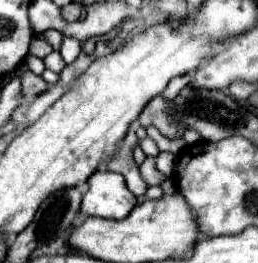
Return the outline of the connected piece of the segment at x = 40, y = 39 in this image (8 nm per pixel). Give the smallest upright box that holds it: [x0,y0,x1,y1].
[29,34,53,58]

